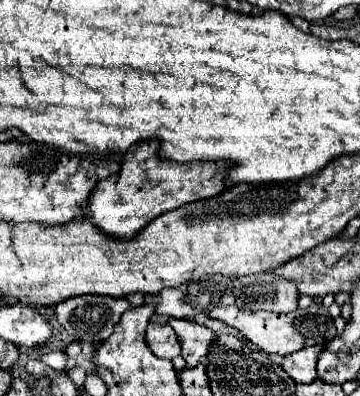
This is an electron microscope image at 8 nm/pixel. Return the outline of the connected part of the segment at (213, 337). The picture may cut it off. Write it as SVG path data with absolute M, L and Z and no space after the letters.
M169 319L169 325L175 329L181 341L181 355L187 361L187 367L197 367L203 357L209 353L209 347L217 341L217 333L185 319Z

